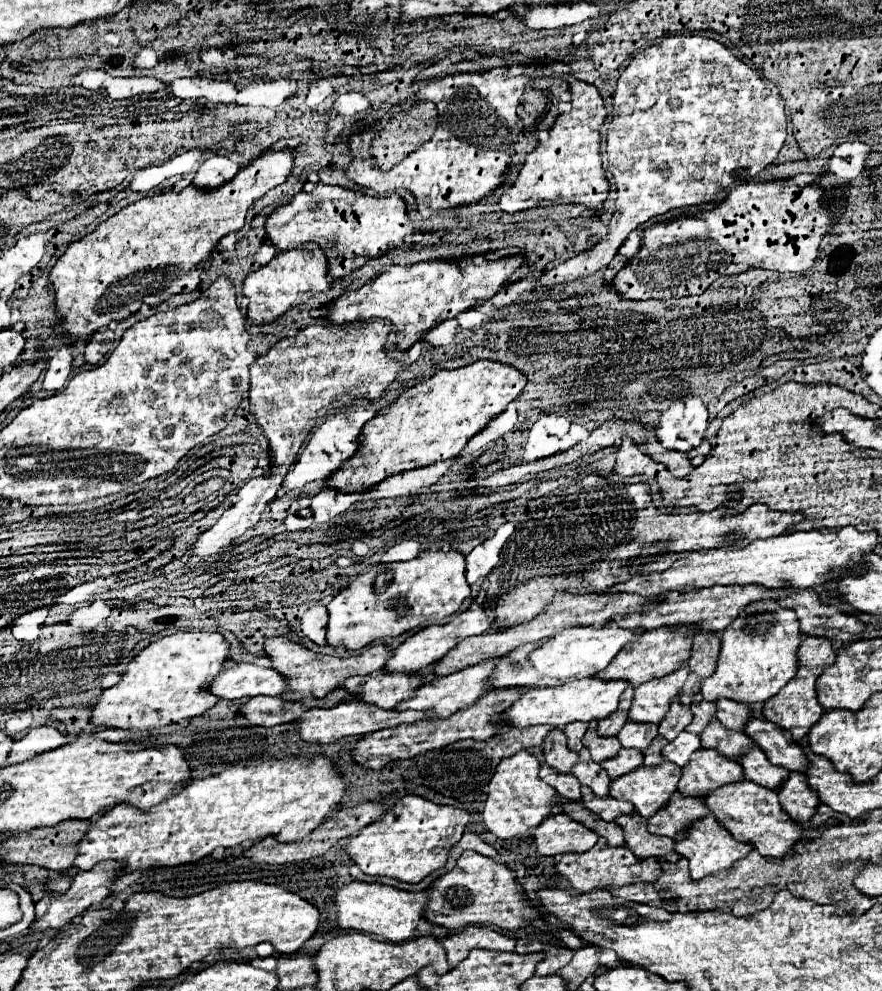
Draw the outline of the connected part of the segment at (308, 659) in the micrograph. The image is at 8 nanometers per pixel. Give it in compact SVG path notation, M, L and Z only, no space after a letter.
M286 637L268 639L264 643L264 651L272 659L272 667L290 679L290 691L282 693L282 699L286 699L286 701L298 701L308 695L324 697L330 691L334 691L336 687L340 687L348 677L368 675L368 673L382 669L388 663L388 659L392 657L392 649L382 643L368 647L364 653L360 653L356 657L332 657L332 655L324 655L324 653L314 653L304 645L288 641Z

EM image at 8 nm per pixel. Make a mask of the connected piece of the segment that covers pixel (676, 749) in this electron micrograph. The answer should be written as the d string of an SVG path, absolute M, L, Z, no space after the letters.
M682 731L674 741L670 741L670 743L662 749L662 753L664 753L664 757L666 757L668 761L674 761L676 765L686 767L688 761L690 761L690 757L692 757L698 749L702 749L700 737L694 735L694 733Z

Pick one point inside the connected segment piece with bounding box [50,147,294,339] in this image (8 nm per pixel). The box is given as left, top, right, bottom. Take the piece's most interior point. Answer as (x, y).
(156, 247)

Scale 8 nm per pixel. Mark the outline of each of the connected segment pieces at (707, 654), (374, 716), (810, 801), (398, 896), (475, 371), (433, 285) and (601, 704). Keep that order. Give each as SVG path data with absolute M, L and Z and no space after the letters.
M700 631L694 637L692 655L688 659L690 675L678 695L682 707L690 707L696 693L700 693L700 685L706 677L710 677L716 669L716 657L720 653L720 637L710 631Z
M360 699L352 701L342 701L336 703L330 709L308 709L300 719L298 719L298 731L304 741L310 743L336 743L338 739L346 735L368 735L386 727L396 727L398 723L416 723L420 719L426 719L430 711L396 711L396 709L380 709L376 705L368 705Z
M792 773L788 781L780 787L778 797L784 811L796 823L808 823L820 805L820 797L816 795L816 791L810 791L806 775L802 773Z
M352 881L336 893L334 901L338 909L338 925L342 929L372 933L382 937L384 941L400 943L414 937L416 925L424 919L424 909L428 905L428 889L412 893L412 891L400 891L390 885L382 885L382 883Z
M480 359L470 365L452 369L452 371L438 371L430 379L424 379L404 391L384 413L376 415L364 425L362 437L360 437L360 447L358 453L344 463L336 473L328 477L328 487L338 489L342 493L354 493L354 491L364 491L374 485L378 485L382 479L402 473L408 469L418 469L418 467L428 467L436 461L444 461L450 457L458 457L460 451L468 445L468 441L480 433L494 417L498 417L508 403L512 403L522 389L526 387L526 375L518 371L512 365L504 365L498 361L488 361Z
M522 255L484 261L480 265L460 267L454 261L424 261L416 265L392 265L390 271L384 271L376 279L368 281L356 291L348 291L328 303L328 321L342 325L350 321L368 321L368 319L388 319L396 329L396 349L406 351L424 333L438 323L456 317L460 311L476 307L476 303L494 297L504 281L524 263Z
M584 677L574 679L568 683L562 683L558 687L534 687L526 691L508 711L504 711L502 719L508 721L514 727L530 727L530 725L552 725L556 729L562 729L564 725L572 721L600 721L606 719L610 713L618 709L620 695L630 685L630 681L624 679L612 679L604 681L600 677Z

